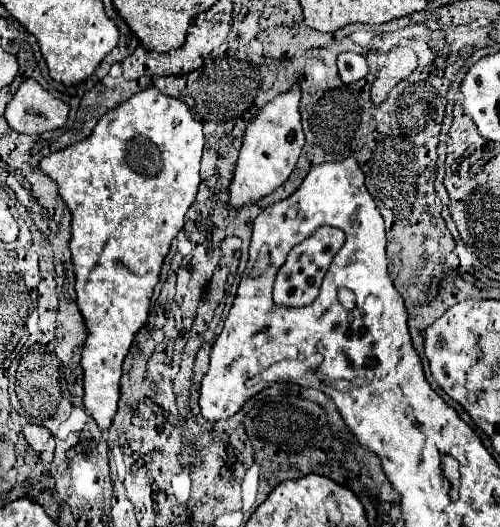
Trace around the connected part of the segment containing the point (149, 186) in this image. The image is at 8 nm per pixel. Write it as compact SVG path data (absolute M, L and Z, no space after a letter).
M147 87L145 91L133 95L131 99L127 99L123 105L111 109L109 113L105 113L99 123L95 125L93 133L75 143L75 145L69 145L57 153L51 153L49 157L45 157L41 161L41 169L59 185L59 193L61 197L65 199L67 207L71 209L71 215L73 215L73 221L71 221L71 233L73 233L73 239L71 239L71 255L73 255L73 265L75 265L75 277L77 277L77 305L79 305L79 311L83 311L83 317L85 317L85 323L87 323L87 329L89 329L89 337L85 341L85 347L83 347L83 357L81 357L81 367L85 371L85 409L87 413L95 419L95 423L99 425L101 431L107 431L111 427L111 421L117 413L117 401L119 401L119 379L121 379L121 373L123 373L123 359L127 357L129 353L129 347L133 343L133 337L135 333L147 323L147 317L149 317L149 303L151 303L151 295L153 295L153 287L157 285L159 281L159 273L161 273L161 265L163 265L163 259L165 255L169 253L169 245L171 245L171 239L183 229L183 217L187 213L187 209L191 207L191 203L195 201L195 195L197 195L197 187L199 187L199 161L201 161L201 151L203 151L203 125L201 121L197 121L189 107L175 99L175 97L165 97L159 93L157 87Z

